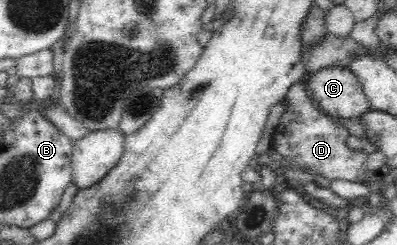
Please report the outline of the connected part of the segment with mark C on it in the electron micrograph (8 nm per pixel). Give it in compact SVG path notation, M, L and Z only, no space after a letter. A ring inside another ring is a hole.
M342 66L322 68L310 76L313 100L326 114L340 118L361 117L372 110L356 75Z

